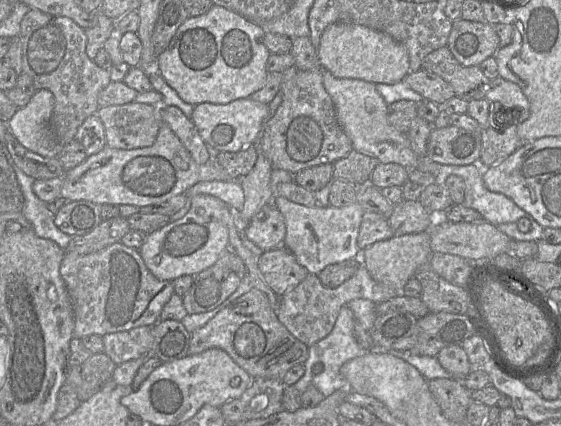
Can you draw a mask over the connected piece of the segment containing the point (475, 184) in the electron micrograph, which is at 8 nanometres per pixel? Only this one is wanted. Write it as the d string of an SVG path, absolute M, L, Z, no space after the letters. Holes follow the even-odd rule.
M420 158L419 165L416 169L420 170L421 172L431 173L440 179L444 179L449 175L457 175L461 177L465 182L465 195L462 205L477 211L481 215L482 219L494 225L500 232L511 238L511 240L528 242L538 242L542 240L544 228L537 221L535 221L530 214L520 209L507 196L501 193L491 192L485 187L483 182L483 174L485 171L482 168L477 167L474 164L463 166L444 165L428 160L427 158ZM520 218L526 218L530 221L531 228L527 233L521 232L516 225L516 222Z

